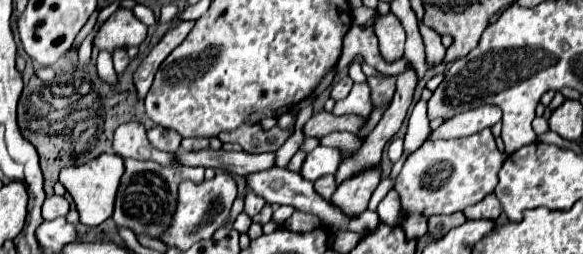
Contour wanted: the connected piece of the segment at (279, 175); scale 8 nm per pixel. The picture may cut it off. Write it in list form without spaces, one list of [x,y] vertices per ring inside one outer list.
[[[274,167],[274,169],[266,169],[266,171],[260,171],[260,173],[250,173],[246,175],[246,185],[250,191],[254,191],[256,195],[260,195],[262,199],[266,199],[266,203],[278,203],[278,205],[292,205],[296,207],[298,211],[304,211],[304,213],[312,213],[316,217],[320,217],[320,221],[324,225],[328,225],[330,229],[350,229],[358,235],[368,235],[372,233],[378,225],[380,225],[380,219],[378,219],[378,213],[376,211],[362,211],[360,215],[356,217],[350,217],[346,213],[342,213],[342,209],[338,205],[332,205],[332,201],[320,197],[316,191],[314,191],[314,183],[300,177],[300,173],[294,173],[290,169],[280,169],[280,167]]]

